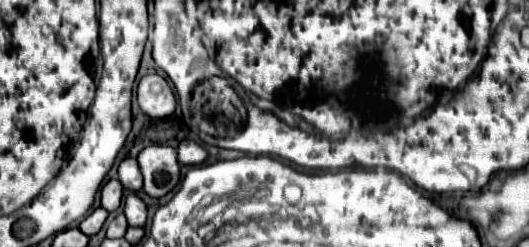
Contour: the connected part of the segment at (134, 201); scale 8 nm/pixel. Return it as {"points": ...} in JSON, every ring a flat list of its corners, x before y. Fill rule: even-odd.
{"points":[[134,194,126,196,124,214,126,214,130,226,144,226,144,224,146,224,146,216,148,216,146,204,144,204,138,196,134,196]]}

